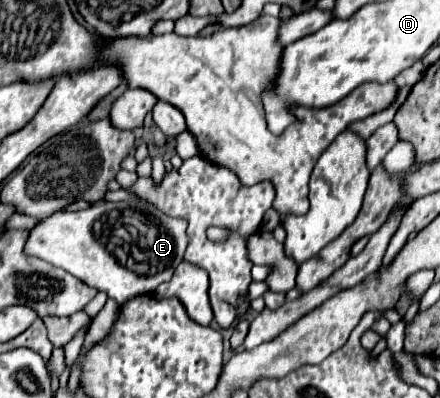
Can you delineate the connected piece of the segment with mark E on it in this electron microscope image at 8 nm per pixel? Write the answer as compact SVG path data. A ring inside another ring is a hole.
M124 201L124 203L94 203L84 211L56 211L46 219L40 219L30 231L26 239L24 253L30 257L42 257L44 261L60 267L74 277L82 279L90 287L98 291L106 291L108 297L114 297L118 305L140 295L152 293L164 281L168 281L184 259L188 237L186 237L186 221L170 219L158 207L144 201Z

